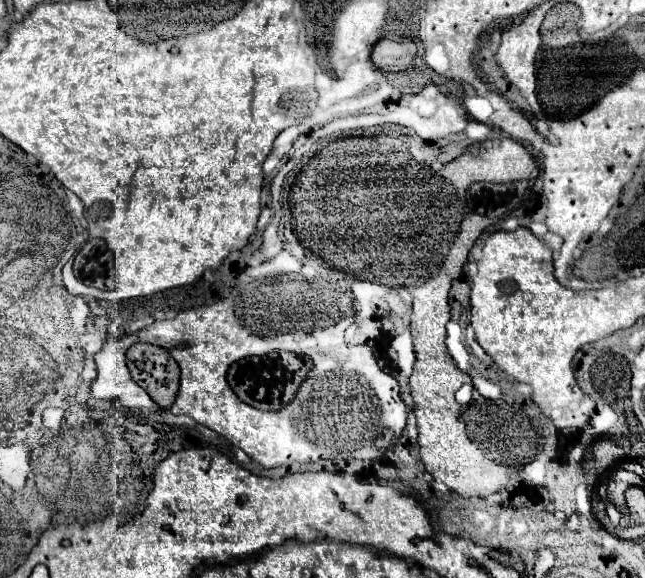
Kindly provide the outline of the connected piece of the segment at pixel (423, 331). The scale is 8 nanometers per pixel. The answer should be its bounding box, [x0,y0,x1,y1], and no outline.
[409,252,471,416]

